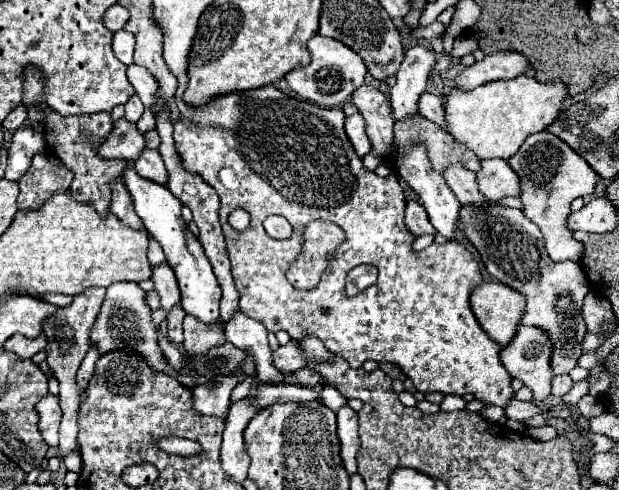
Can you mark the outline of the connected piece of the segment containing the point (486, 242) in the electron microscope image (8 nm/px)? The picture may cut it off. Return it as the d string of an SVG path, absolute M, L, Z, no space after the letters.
M497 202L487 210L465 206L459 212L459 222L463 224L469 242L479 250L487 272L527 298L521 322L547 334L551 342L553 374L569 374L577 366L587 334L581 304L589 292L589 284L581 266L575 262L553 262L547 256L541 230L527 220L521 210L501 208Z

